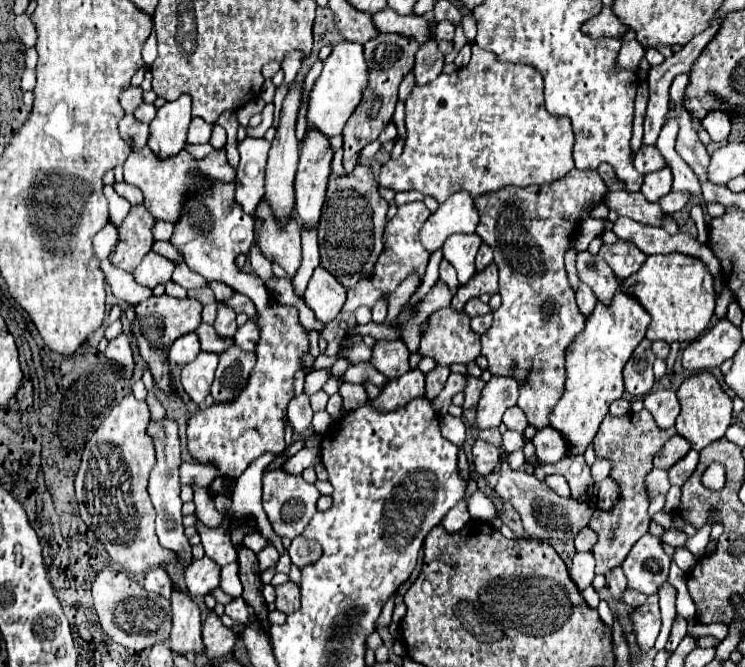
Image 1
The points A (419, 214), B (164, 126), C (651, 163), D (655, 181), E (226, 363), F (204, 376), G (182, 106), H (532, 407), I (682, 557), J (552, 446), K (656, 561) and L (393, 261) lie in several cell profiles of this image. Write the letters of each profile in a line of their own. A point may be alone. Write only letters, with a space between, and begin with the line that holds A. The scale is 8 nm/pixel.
A L
B G
C
D
E
F
H
I
J
K

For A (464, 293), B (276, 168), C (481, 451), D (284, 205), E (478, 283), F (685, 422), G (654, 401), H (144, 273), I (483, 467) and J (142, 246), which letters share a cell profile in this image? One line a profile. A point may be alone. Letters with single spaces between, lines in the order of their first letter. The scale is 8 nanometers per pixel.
A E
B D
C I
F
G
H
J

